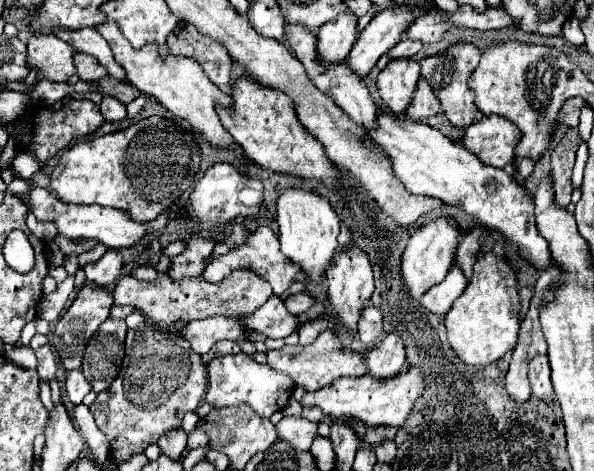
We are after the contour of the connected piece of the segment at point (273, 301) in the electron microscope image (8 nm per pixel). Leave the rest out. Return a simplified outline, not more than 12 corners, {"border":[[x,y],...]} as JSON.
{"border":[[271,296],[253,316],[251,330],[287,338],[303,326],[283,298]]}

